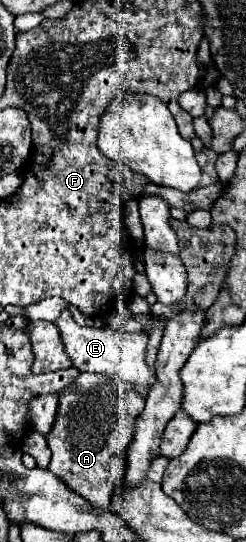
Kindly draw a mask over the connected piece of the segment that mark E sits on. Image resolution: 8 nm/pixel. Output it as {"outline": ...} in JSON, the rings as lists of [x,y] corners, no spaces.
{"outline":[[[67,308],[61,310],[57,320],[53,322],[61,334],[61,342],[65,346],[65,354],[71,358],[73,368],[79,372],[101,372],[107,376],[117,374],[129,384],[137,388],[151,388],[155,380],[155,372],[145,362],[145,334],[119,334],[109,326],[103,328],[83,328],[73,322]]]}

